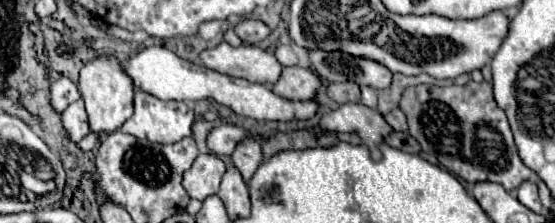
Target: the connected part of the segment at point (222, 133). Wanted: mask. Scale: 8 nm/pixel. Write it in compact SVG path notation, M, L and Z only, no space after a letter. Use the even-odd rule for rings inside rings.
M221 124L217 128L213 128L209 134L207 134L207 148L217 154L217 156L223 156L223 154L231 154L235 144L247 136L249 132L245 128L239 128L239 126L229 126L229 124Z

